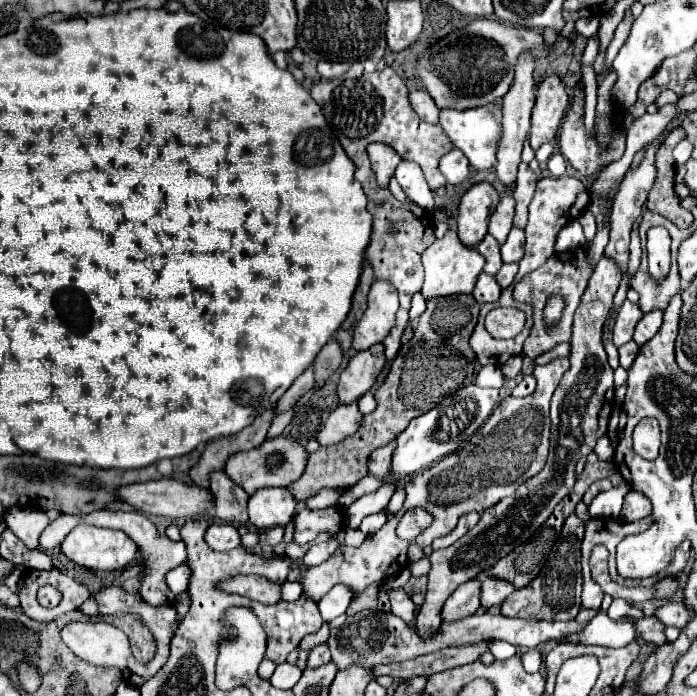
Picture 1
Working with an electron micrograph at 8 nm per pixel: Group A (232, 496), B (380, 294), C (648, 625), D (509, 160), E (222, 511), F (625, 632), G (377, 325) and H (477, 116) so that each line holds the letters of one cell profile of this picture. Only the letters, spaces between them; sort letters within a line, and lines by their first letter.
A E
B G
C
D
F
H

